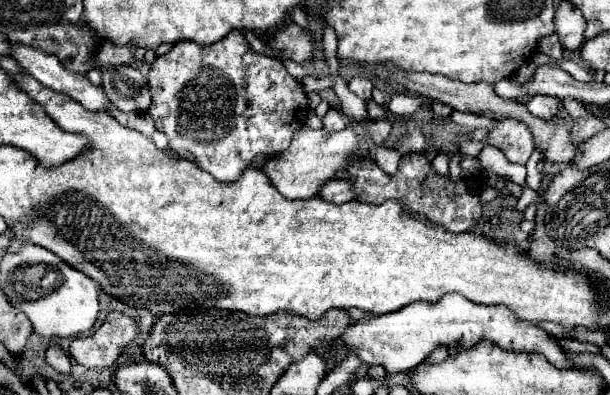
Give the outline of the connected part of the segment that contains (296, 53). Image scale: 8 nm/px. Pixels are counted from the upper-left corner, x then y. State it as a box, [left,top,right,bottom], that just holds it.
[266,24,314,62]

